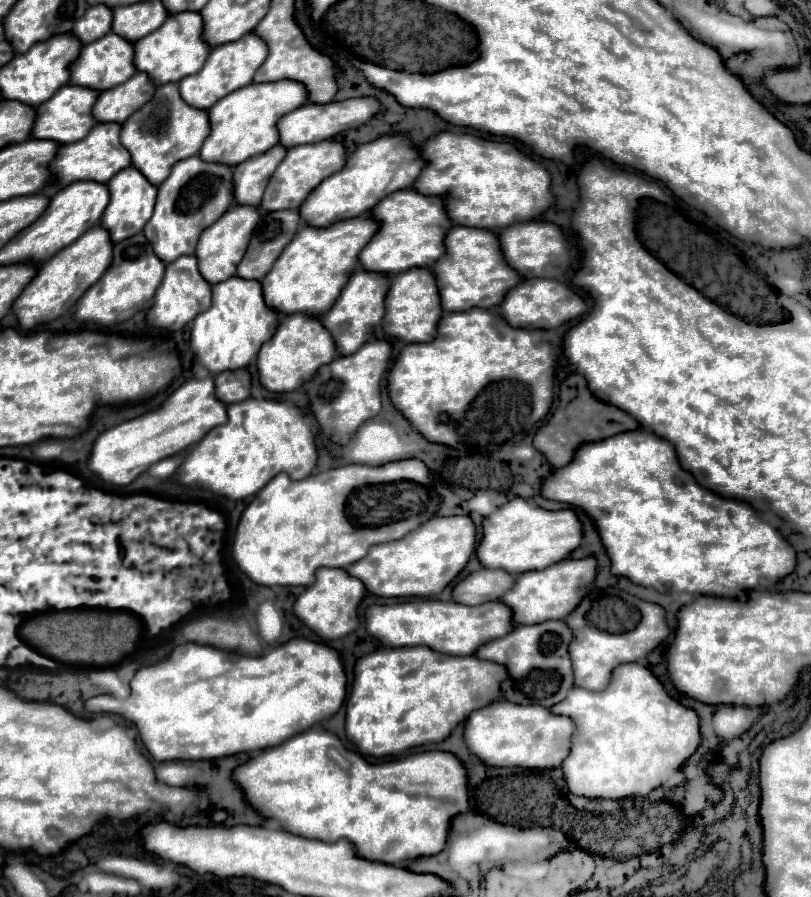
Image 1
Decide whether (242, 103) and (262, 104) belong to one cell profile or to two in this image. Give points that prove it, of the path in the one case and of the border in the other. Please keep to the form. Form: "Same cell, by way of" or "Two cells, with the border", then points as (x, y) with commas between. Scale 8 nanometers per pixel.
Same cell, by way of (252, 105)

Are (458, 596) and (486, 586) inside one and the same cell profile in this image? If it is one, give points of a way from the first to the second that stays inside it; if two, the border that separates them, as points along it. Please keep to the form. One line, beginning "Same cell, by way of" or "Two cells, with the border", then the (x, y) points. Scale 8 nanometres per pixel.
Same cell, by way of (469, 589)

